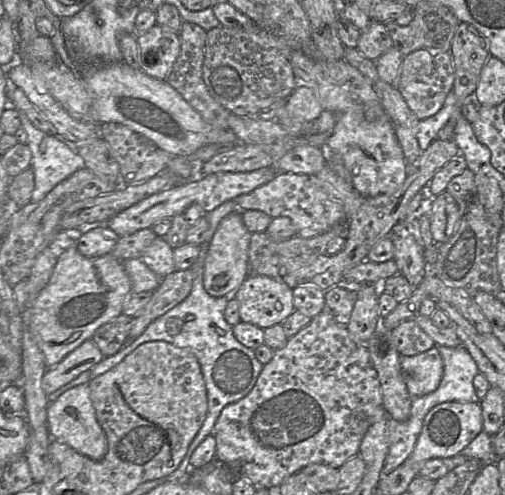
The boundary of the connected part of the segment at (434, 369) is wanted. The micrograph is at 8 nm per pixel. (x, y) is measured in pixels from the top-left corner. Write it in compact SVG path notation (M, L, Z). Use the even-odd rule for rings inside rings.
M437 347L414 356L401 356L400 364L407 389L412 398L437 389L443 376L443 361Z

